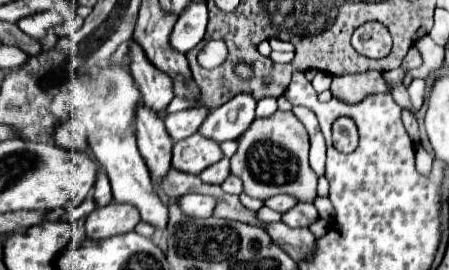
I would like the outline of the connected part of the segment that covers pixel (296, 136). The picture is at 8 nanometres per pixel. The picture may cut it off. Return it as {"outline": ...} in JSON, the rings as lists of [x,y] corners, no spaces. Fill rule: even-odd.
{"outline":[[[277,110],[267,118],[255,118],[237,138],[237,144],[239,148],[231,158],[231,174],[243,180],[243,192],[247,196],[265,200],[275,194],[289,194],[301,202],[313,202],[317,196],[317,176],[307,162],[309,138],[293,112]]]}

